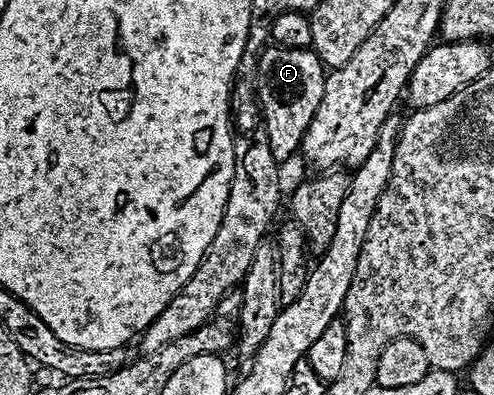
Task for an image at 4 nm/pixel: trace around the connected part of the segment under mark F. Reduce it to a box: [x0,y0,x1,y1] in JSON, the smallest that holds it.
[257,45,326,161]

